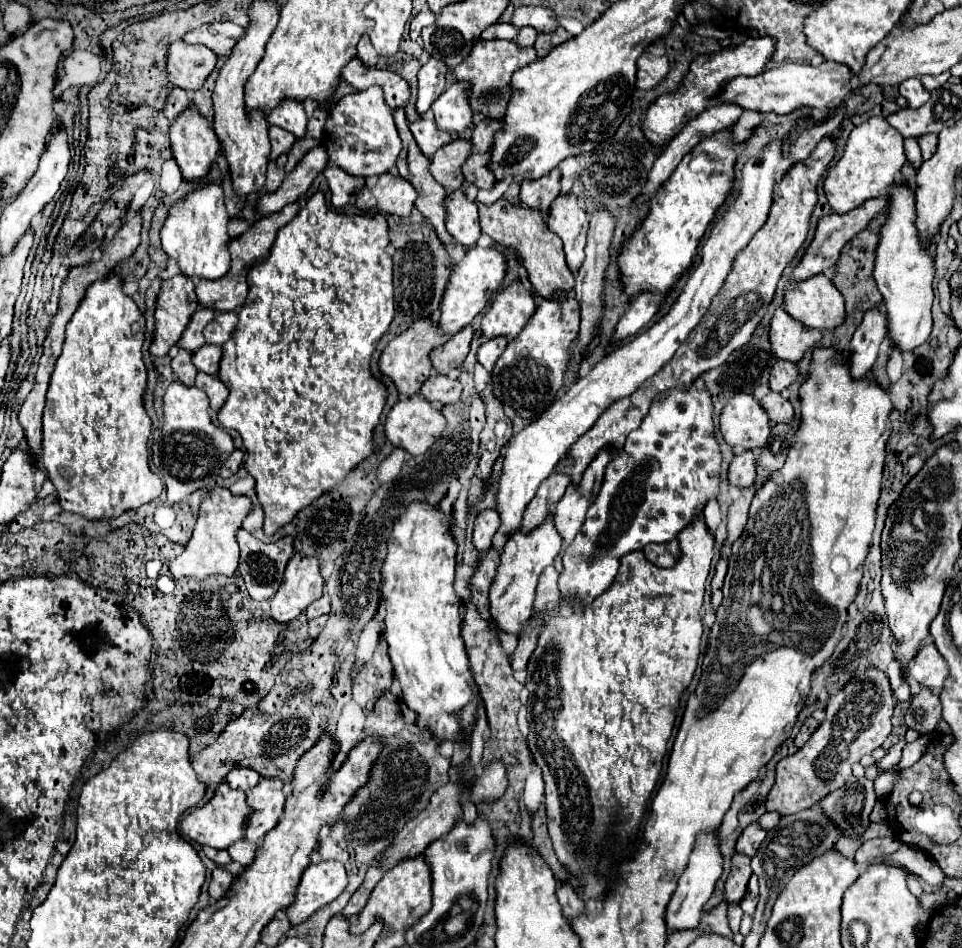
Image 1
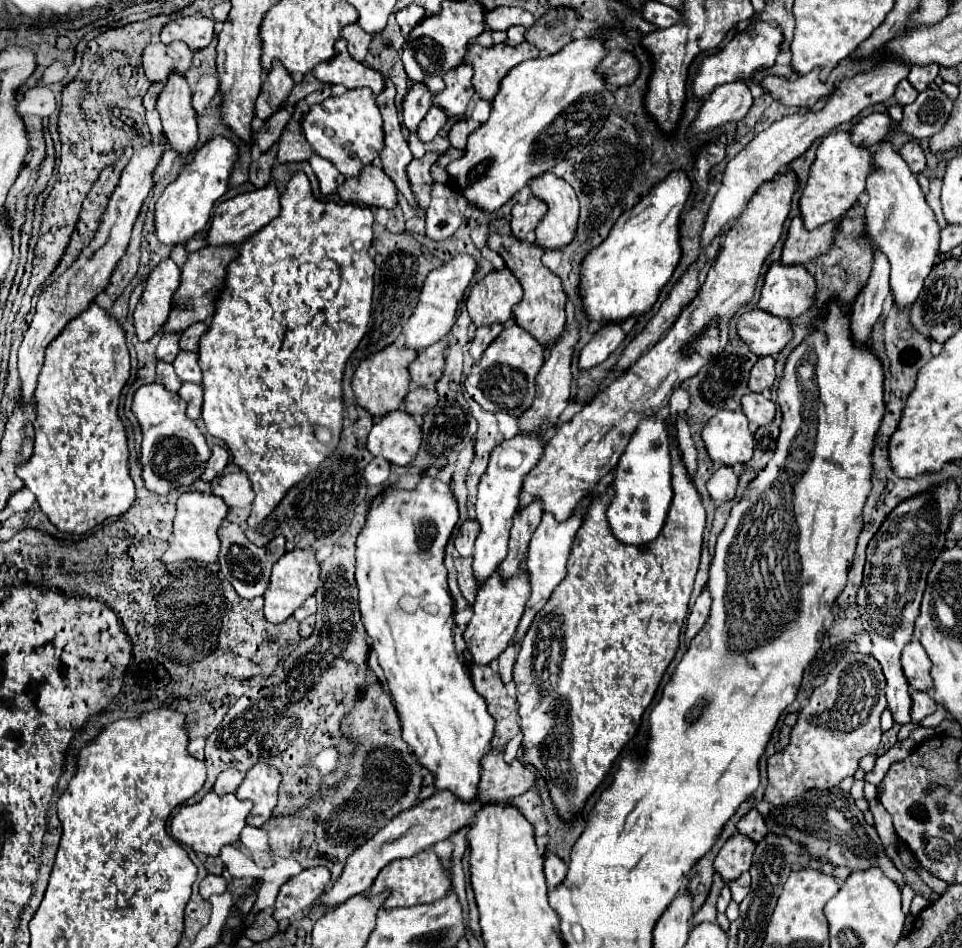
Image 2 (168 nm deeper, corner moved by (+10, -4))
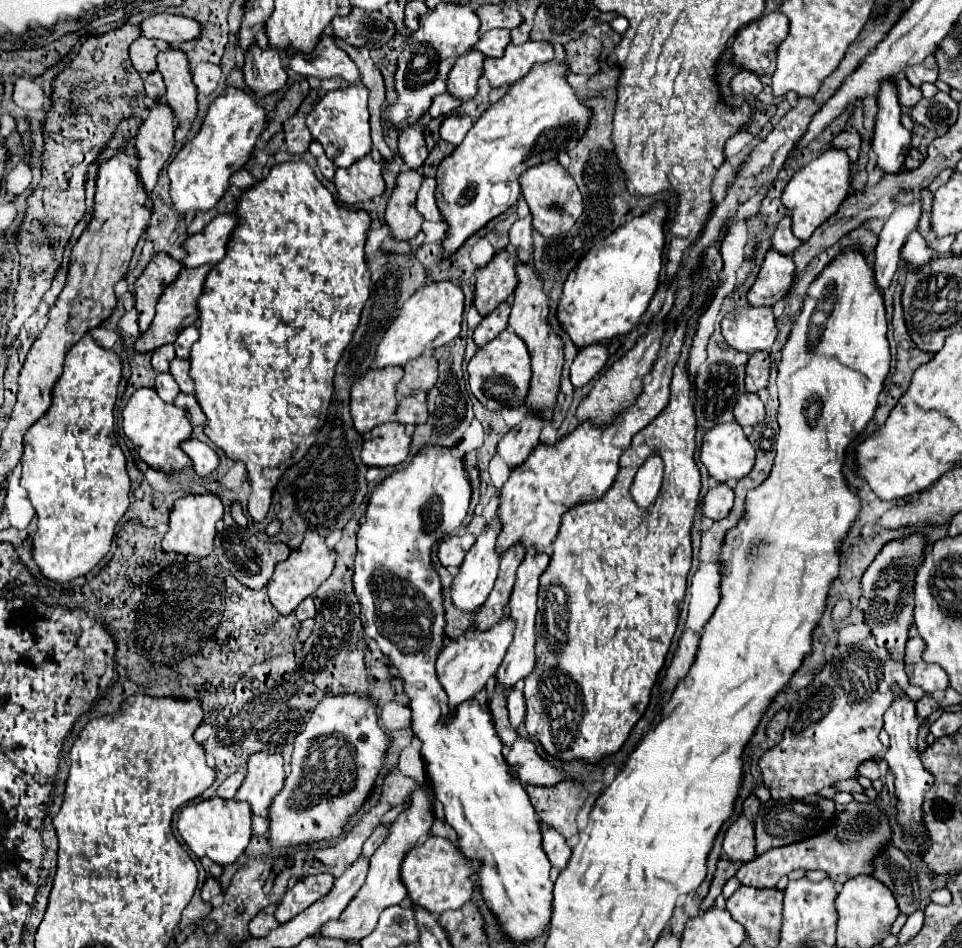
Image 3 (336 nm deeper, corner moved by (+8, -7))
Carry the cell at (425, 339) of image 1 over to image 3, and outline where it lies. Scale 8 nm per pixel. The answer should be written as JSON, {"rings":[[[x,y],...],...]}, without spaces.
{"rings":[[[369,368],[367,374],[355,380],[351,386],[351,416],[355,428],[365,434],[373,430],[377,424],[393,422],[397,412],[397,384],[401,382],[403,368]]]}

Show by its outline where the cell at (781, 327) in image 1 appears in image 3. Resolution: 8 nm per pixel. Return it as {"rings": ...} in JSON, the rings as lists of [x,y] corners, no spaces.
{"rings":[[[737,308],[729,312],[721,322],[721,332],[735,350],[739,352],[769,352],[773,342],[777,340],[779,328],[773,316],[773,308]]]}

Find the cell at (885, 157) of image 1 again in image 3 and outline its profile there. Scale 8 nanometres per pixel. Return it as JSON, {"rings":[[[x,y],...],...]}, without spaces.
{"rings":[[[823,148],[817,160],[813,160],[811,164],[807,164],[805,168],[801,168],[799,172],[793,174],[793,178],[789,180],[787,188],[783,190],[781,200],[791,212],[793,234],[799,240],[803,240],[803,242],[809,240],[809,236],[825,220],[829,220],[829,216],[837,214],[839,206],[851,194],[849,192],[849,188],[851,188],[849,172],[851,172],[851,162],[849,162],[849,156],[845,152],[841,152],[841,148]]]}

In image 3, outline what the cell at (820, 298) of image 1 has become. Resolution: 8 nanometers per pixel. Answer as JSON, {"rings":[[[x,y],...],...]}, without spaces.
{"rings":[[[777,250],[767,252],[757,282],[747,294],[751,306],[775,306],[785,300],[795,280],[795,264],[793,258],[779,254]]]}

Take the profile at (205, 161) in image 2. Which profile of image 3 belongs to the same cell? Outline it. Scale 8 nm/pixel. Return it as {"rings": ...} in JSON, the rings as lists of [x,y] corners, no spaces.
{"rings":[[[227,88],[225,94],[211,102],[199,134],[189,140],[169,164],[171,200],[179,218],[209,212],[211,208],[215,208],[215,204],[229,188],[231,174],[247,164],[255,148],[255,140],[265,130],[265,124],[265,110],[259,108],[253,98],[241,90]]]}

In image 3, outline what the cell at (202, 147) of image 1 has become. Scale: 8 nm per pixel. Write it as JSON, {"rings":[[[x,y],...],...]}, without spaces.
{"rings":[[[169,50],[161,52],[157,56],[157,70],[163,74],[167,94],[165,102],[175,114],[175,120],[179,124],[195,122],[197,116],[197,88],[191,78],[189,62],[181,50]]]}

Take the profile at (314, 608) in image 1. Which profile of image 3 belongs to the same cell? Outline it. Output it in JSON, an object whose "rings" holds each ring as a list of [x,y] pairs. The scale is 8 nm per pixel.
{"rings":[[[309,596],[309,598],[305,598],[305,600],[297,606],[295,616],[297,616],[297,620],[299,620],[299,622],[303,622],[303,620],[307,620],[307,618],[313,618],[313,616],[315,616],[315,604],[313,604],[313,598],[311,598],[311,596]]]}

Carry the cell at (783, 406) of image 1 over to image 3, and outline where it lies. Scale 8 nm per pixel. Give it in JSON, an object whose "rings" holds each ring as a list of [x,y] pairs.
{"rings":[[[743,394],[737,400],[733,414],[741,426],[757,426],[765,420],[765,404],[759,400],[757,394]]]}

